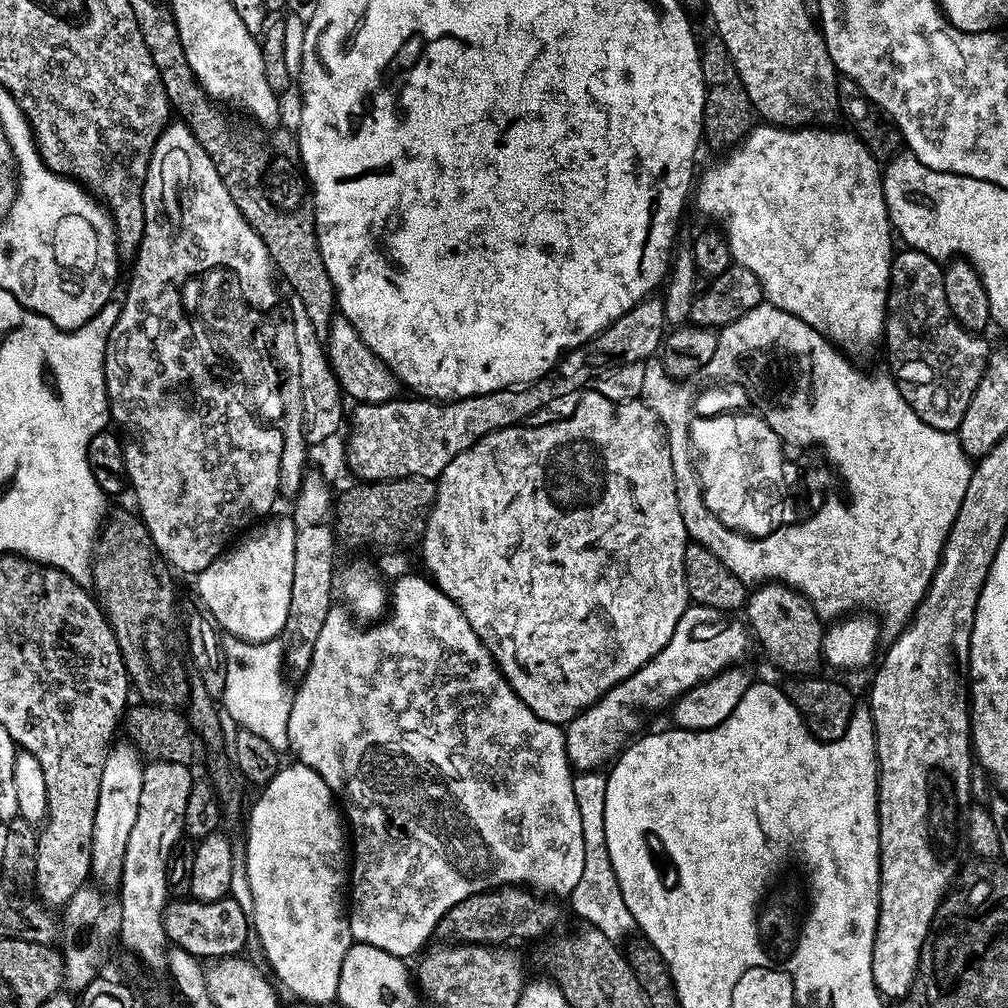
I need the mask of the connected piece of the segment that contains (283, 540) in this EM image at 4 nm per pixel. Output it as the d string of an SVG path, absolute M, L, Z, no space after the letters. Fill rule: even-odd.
M291 515L275 516L265 519L259 525L261 528L257 532L249 531L243 537L245 540L241 544L233 543L217 560L210 562L210 566L206 570L202 570L195 577L196 588L200 591L201 601L199 600L199 603L206 609L207 615L209 617L216 616L212 617L215 623L222 628L224 624L225 630L232 632L228 634L238 634L239 639L249 642L273 639L274 634L281 631L288 613L288 584L294 582L296 531Z

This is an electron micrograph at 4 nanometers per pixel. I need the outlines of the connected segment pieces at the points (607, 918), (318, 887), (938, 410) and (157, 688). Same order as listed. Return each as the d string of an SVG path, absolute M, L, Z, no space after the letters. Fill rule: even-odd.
M600 770L577 773L572 779L575 802L578 805L579 818L582 823L583 849L585 861L582 866L582 875L568 897L573 910L587 925L594 927L605 934L613 943L619 943L626 932L634 932L636 920L629 912L621 887L618 886L617 875L614 874L613 864L609 860L609 848L606 846L605 836L605 800L607 775Z
M299 762L291 763L285 763L272 780L259 789L260 797L252 804L244 856L242 852L242 871L248 878L248 889L252 895L250 920L254 925L254 936L260 939L260 948L272 967L271 975L277 981L280 979L285 990L293 992L298 999L308 1004L328 1004L336 1000L342 958L354 943L346 911L350 844L346 839L341 809L330 786L326 786L313 768Z
M911 250L897 251L892 257L892 283L888 289L888 315L884 317L884 327L886 329L886 344L888 340L888 360L892 363L890 375L895 380L898 390L902 394L902 398L906 398L906 402L910 402L910 406L914 410L914 414L918 414L918 418L922 418L922 422L926 422L930 426L934 426L943 432L955 432L958 425L962 422L962 414L966 414L966 406L970 406L970 398L974 398L974 390L978 390L978 382L982 378L982 374L988 365L990 355L990 347L983 339L983 335L975 332L968 332L964 327L953 320L951 315L943 314L936 320L936 300L938 304L938 294L944 290L944 268L941 261L930 258L921 252Z
M135 511L114 512L105 519L96 541L90 584L112 625L112 633L120 647L131 687L140 691L139 699L158 708L179 709L188 703L190 675L184 665L184 652L180 649L180 624L176 621L176 584L172 581L174 572L154 546L150 530L139 515Z

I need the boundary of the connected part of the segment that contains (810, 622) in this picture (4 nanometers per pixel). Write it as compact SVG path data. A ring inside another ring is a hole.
M765 582L753 587L746 601L746 624L751 635L760 639L764 652L784 674L812 674L822 664L825 625L803 592L787 584Z

